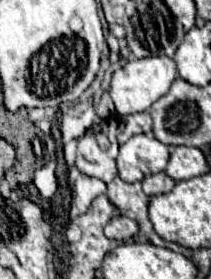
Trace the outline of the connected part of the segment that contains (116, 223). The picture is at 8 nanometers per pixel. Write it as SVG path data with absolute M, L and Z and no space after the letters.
M116 216L105 226L105 236L117 242L129 242L139 232L138 224L131 218Z

